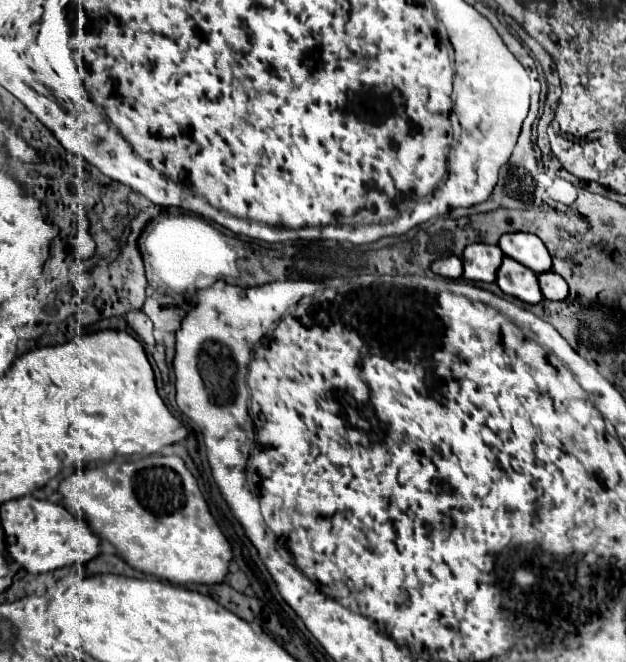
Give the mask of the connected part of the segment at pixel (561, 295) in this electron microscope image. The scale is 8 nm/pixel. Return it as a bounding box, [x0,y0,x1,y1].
[538,272,568,302]

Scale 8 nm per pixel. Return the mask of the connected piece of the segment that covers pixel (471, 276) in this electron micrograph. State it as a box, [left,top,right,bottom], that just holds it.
[464,244,502,282]

